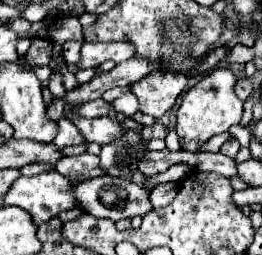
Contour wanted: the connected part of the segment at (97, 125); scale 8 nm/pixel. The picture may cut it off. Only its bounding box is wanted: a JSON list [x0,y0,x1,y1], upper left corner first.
[65,108,125,144]

